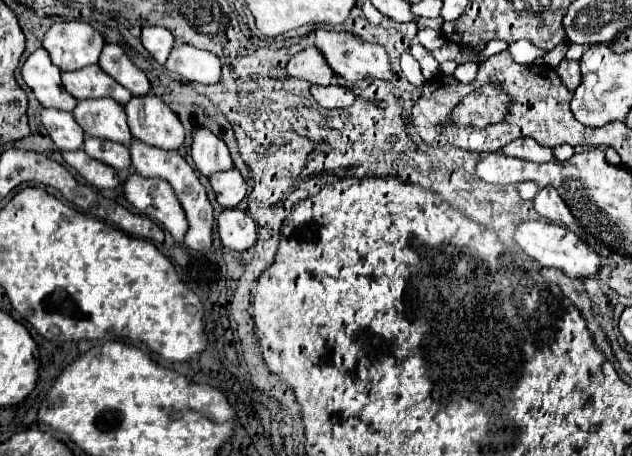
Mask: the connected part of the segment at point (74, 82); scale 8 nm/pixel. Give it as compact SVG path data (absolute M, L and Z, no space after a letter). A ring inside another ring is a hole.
M98 64L74 70L74 72L62 72L62 84L66 92L70 92L76 100L84 98L104 98L110 96L120 104L126 104L132 94L124 86L120 86L114 78L110 78ZM78 88L90 88L92 92L82 92Z

